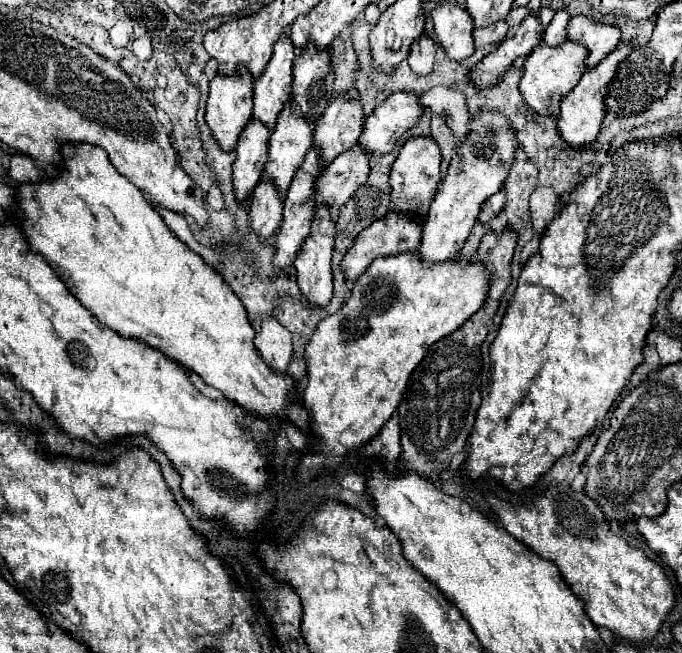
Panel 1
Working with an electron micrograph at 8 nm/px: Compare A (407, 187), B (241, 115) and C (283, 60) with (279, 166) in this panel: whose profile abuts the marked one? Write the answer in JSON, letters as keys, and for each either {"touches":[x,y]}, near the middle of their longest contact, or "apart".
{"A":"apart","B":"apart","C":{"touches":[280,112]}}

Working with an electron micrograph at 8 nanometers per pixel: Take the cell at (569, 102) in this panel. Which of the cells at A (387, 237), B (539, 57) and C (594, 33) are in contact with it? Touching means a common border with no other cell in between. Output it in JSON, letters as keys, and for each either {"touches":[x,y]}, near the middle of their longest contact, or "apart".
{"A":"apart","B":{"touches":[560,100]},"C":{"touches":[605,57]}}

